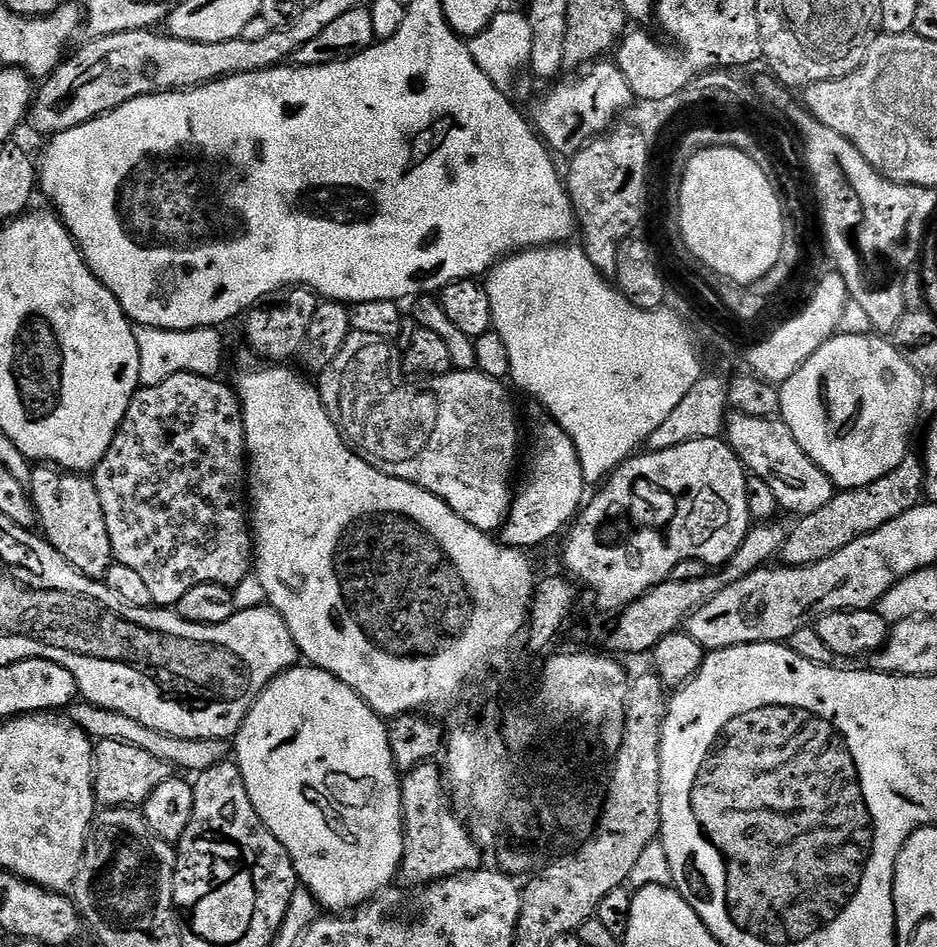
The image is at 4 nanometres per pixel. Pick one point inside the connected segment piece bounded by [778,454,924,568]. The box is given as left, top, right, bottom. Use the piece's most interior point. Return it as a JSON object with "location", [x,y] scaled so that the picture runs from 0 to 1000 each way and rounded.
{"location":[909,543]}

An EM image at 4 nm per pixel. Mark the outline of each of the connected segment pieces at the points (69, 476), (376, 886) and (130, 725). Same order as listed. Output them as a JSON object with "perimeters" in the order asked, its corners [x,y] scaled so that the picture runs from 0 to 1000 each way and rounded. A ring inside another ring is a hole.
{"perimeters":[[[[38,492],[34,494],[32,523],[38,535],[42,561],[51,574],[58,577],[79,602],[97,612],[110,614],[122,592],[117,560],[113,560],[113,543],[109,543],[109,526],[105,526],[101,506],[59,492]]],[[[336,703],[309,705],[297,716],[292,716],[271,741],[260,766],[250,778],[250,806],[256,811],[258,826],[263,826],[263,838],[267,838],[271,855],[275,855],[275,864],[280,864],[284,876],[288,876],[288,881],[292,881],[292,885],[301,889],[305,902],[309,902],[309,910],[314,910],[317,930],[328,938],[343,960],[354,965],[375,964],[385,955],[392,955],[398,946],[410,941],[426,926],[431,910],[431,851],[427,833],[429,819],[416,790],[414,765],[411,757],[404,756],[383,733],[374,724],[369,724],[369,720]]],[[[82,741],[76,744],[76,752],[76,763],[90,772],[93,777],[98,778],[99,782],[134,784],[134,788],[143,788],[143,792],[156,792],[156,796],[177,805],[185,813],[191,813],[193,816],[212,817],[219,815],[224,813],[224,809],[240,806],[245,798],[245,786],[242,781],[186,779],[181,775],[173,775],[173,771],[160,771],[160,767],[152,767],[152,762],[143,762],[143,758],[134,758],[134,754],[113,750],[109,746],[100,746],[93,741]]]]}

